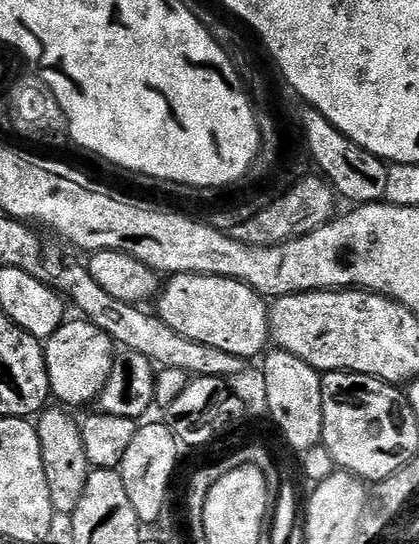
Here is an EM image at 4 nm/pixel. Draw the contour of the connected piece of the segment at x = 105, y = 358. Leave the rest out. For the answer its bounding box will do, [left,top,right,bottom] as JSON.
[43,317,117,407]

